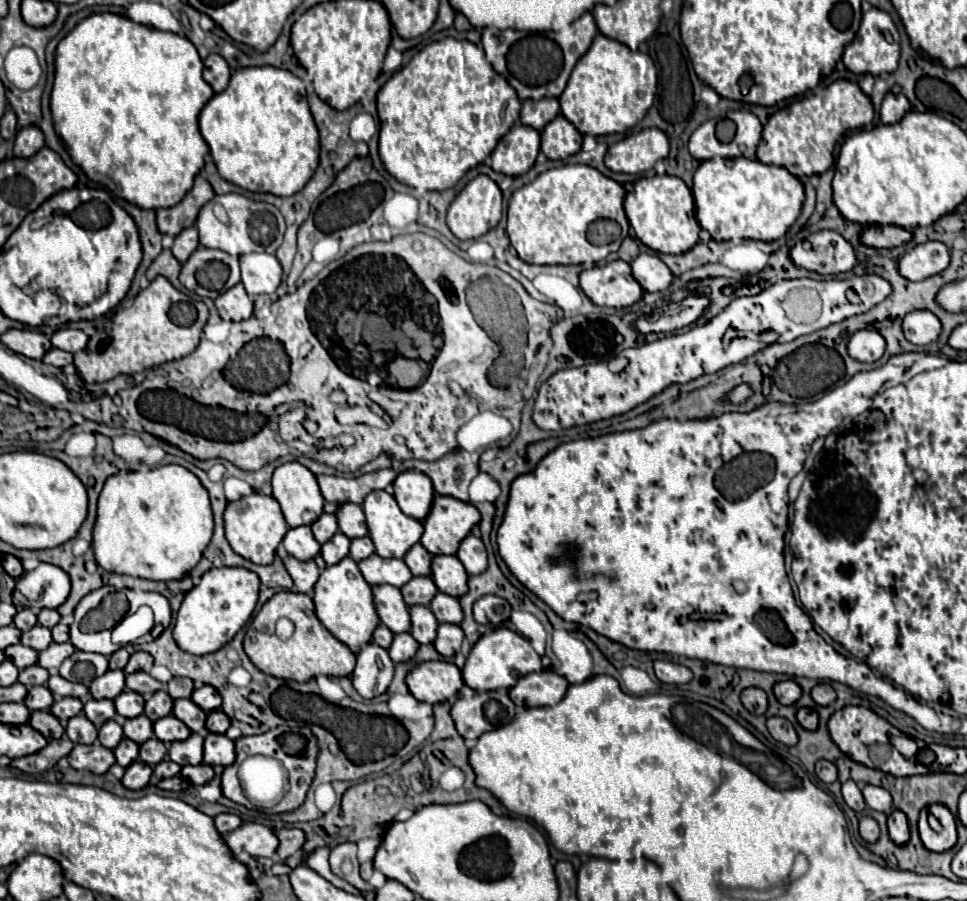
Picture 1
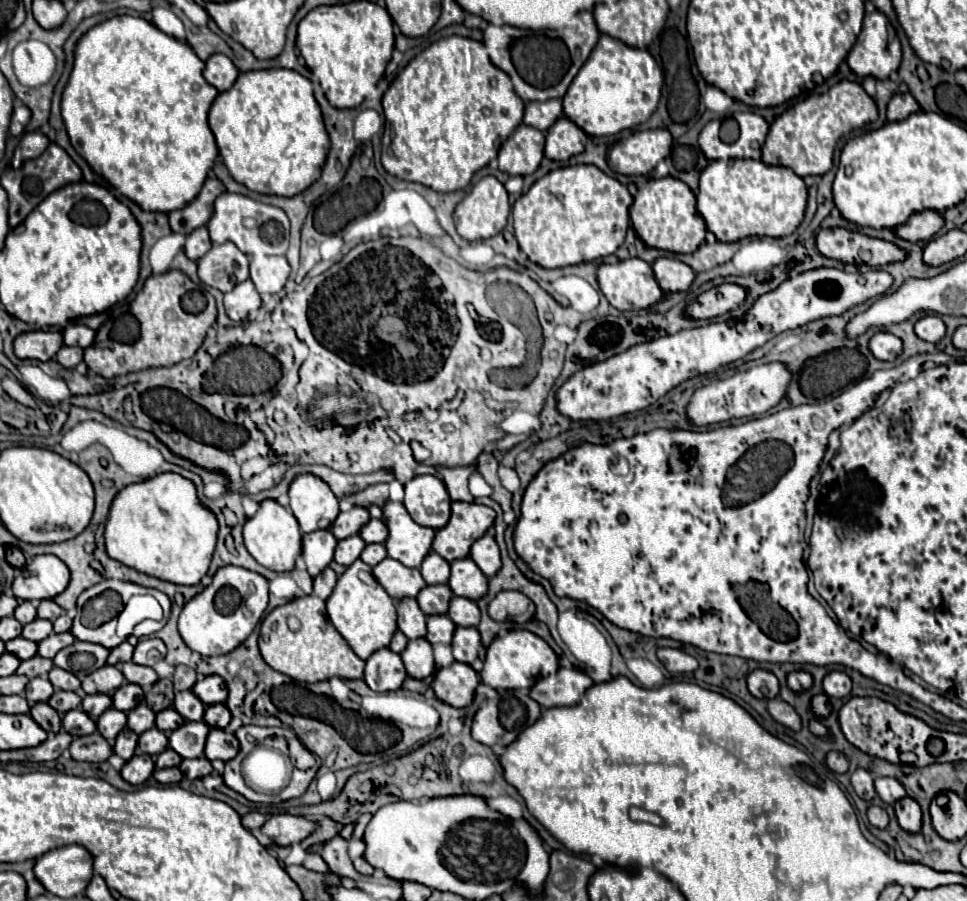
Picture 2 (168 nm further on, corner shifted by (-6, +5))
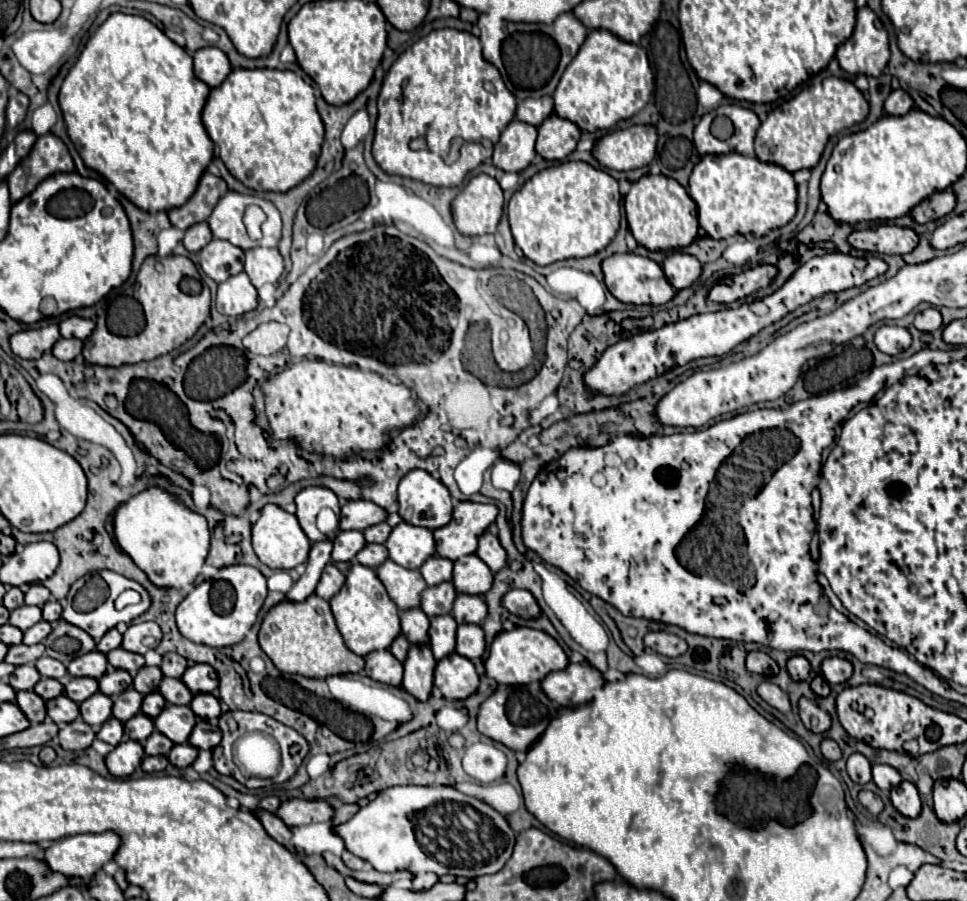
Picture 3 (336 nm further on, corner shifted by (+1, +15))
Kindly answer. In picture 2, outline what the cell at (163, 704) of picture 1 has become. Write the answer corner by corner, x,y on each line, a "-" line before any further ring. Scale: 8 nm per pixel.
160,679
154,683
152,691
146,693
146,703
154,713
170,709
174,703
174,687
170,679

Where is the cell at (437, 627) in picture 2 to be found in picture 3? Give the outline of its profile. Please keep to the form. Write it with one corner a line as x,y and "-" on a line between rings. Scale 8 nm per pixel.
441,615
431,619
431,651
435,659
443,659
455,651
455,631
457,623
451,615

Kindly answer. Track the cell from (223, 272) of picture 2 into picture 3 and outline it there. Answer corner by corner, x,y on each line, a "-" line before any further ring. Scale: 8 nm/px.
213,239
199,251
199,263
213,281
221,283
243,271
243,251
229,241

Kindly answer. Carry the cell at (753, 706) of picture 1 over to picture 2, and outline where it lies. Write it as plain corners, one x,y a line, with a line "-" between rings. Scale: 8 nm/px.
752,671
748,675
748,691
758,699
774,699
778,695
778,679
770,671

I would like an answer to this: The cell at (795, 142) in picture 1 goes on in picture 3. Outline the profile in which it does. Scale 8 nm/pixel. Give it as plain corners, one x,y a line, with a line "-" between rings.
829,77
821,85
807,87
793,99
775,107
761,123
755,139
755,157
763,163
775,163
789,173
813,169
831,135
861,123
869,113
869,103
863,93
845,79

